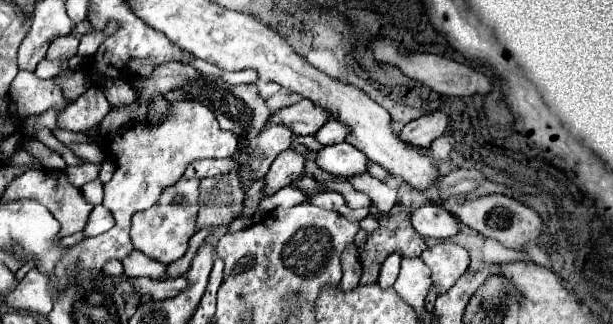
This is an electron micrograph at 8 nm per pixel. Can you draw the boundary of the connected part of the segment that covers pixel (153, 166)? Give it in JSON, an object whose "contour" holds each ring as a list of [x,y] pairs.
{"contour":[[[179,101],[169,105],[169,117],[165,121],[157,121],[153,125],[131,123],[117,129],[109,135],[113,145],[119,145],[119,153],[109,153],[117,161],[117,171],[113,179],[105,185],[103,205],[113,213],[115,227],[103,235],[89,237],[83,243],[69,249],[65,259],[57,265],[59,279],[65,279],[65,271],[69,261],[81,259],[87,269],[101,269],[109,259],[123,259],[133,251],[133,243],[129,237],[131,217],[141,211],[153,207],[157,203],[161,191],[171,187],[181,179],[185,167],[195,159],[225,159],[237,151],[237,137],[229,131],[221,131],[219,123],[211,109],[197,101]]]}

